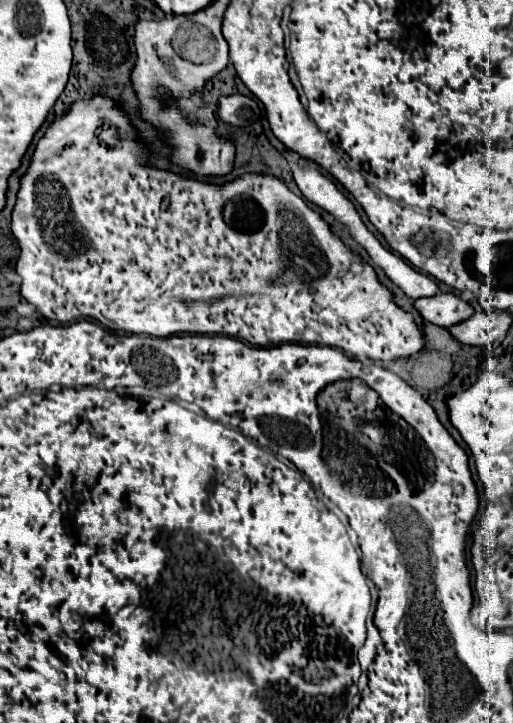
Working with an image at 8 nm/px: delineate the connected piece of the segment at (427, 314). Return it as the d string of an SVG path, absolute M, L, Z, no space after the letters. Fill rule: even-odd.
M435 294L429 298L417 298L413 306L423 320L441 328L459 324L473 314L473 308L457 294Z

